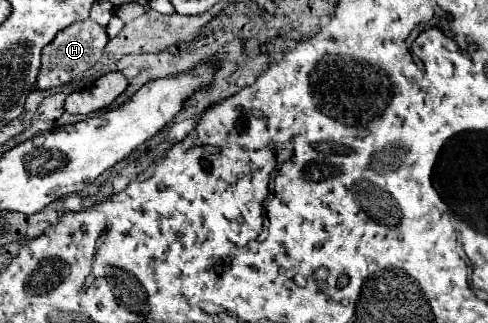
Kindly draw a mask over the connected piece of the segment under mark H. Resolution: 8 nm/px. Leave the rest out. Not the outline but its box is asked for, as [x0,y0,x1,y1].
[36,20,108,90]

